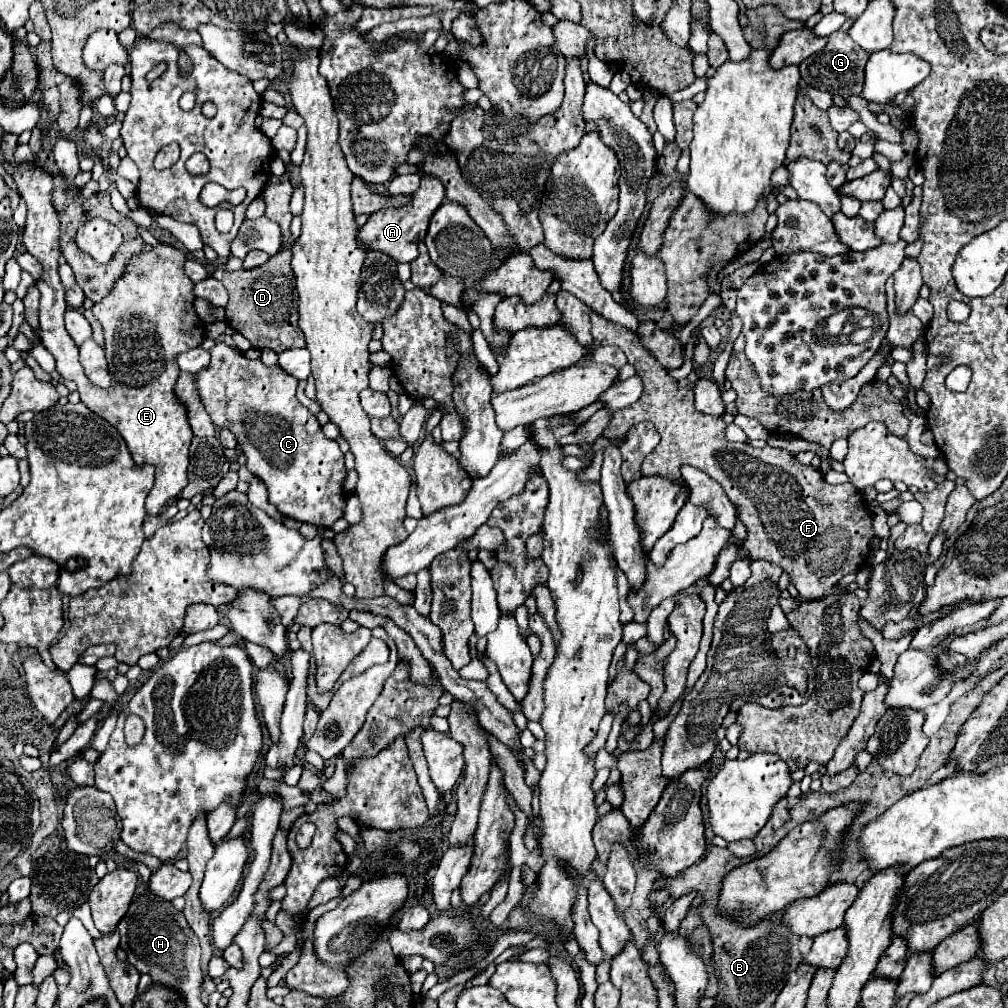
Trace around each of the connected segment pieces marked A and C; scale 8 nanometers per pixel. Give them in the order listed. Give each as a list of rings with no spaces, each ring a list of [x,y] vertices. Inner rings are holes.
[[[424,178],[422,186],[414,194],[412,206],[406,208],[386,208],[374,212],[368,222],[358,232],[358,244],[366,246],[366,250],[376,250],[380,254],[390,256],[394,262],[412,262],[418,256],[418,242],[424,240],[428,222],[434,210],[444,202],[444,190],[438,178]]]
[[[216,342],[214,348],[210,348],[210,356],[212,356],[212,358],[210,358],[208,368],[204,368],[204,370],[200,370],[200,372],[196,374],[196,390],[198,390],[200,398],[202,398],[202,404],[204,404],[206,412],[210,414],[212,424],[214,424],[216,428],[228,428],[228,430],[236,436],[236,440],[238,440],[238,444],[240,444],[240,448],[242,448],[242,452],[244,452],[244,456],[246,456],[246,468],[248,468],[256,478],[260,478],[260,480],[266,484],[266,488],[268,488],[268,500],[270,500],[284,516],[294,518],[294,520],[300,520],[300,522],[314,524],[314,526],[318,526],[318,528],[330,528],[332,522],[338,520],[338,518],[342,516],[342,510],[344,510],[344,494],[342,494],[342,482],[344,482],[344,476],[346,476],[344,454],[342,454],[342,450],[340,450],[340,446],[338,446],[336,440],[330,440],[330,438],[326,438],[326,436],[322,434],[322,428],[320,428],[316,416],[314,416],[308,408],[304,408],[304,406],[298,402],[298,398],[296,398],[298,380],[296,380],[294,376],[286,374],[280,366],[266,366],[266,364],[262,364],[262,360],[248,360],[248,358],[244,358],[238,350],[230,348],[226,342]]]

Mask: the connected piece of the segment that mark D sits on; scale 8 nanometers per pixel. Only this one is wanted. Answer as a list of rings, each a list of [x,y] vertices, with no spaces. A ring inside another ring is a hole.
[[[288,248],[280,250],[272,256],[264,266],[252,270],[218,270],[218,278],[228,290],[228,304],[226,304],[226,320],[228,324],[240,332],[250,344],[258,350],[274,350],[282,354],[290,348],[304,348],[304,336],[298,328],[298,294],[296,294],[296,280],[290,266],[292,252]]]

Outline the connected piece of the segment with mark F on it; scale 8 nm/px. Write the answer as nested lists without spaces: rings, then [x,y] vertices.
[[[588,308],[588,314],[596,346],[618,346],[626,354],[628,364],[636,368],[636,376],[644,386],[638,402],[612,412],[604,436],[610,440],[621,439],[632,424],[646,420],[652,422],[662,436],[656,450],[642,462],[642,476],[660,476],[674,482],[680,480],[680,468],[684,464],[704,470],[724,488],[728,500],[738,510],[740,522],[748,528],[748,538],[742,544],[742,550],[748,552],[748,560],[766,560],[780,566],[804,600],[834,594],[842,576],[866,564],[870,540],[876,534],[860,490],[850,482],[840,486],[828,484],[816,468],[800,464],[788,450],[728,442],[724,438],[726,422],[718,416],[700,414],[694,408],[692,390],[680,388],[628,328],[602,318],[592,312],[592,308]]]

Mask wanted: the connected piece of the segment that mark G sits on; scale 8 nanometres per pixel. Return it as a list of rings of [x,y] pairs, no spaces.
[[[838,30],[834,34],[828,36],[828,44],[808,56],[802,64],[800,64],[800,74],[802,74],[802,80],[818,90],[826,90],[830,94],[836,94],[836,96],[850,96],[850,94],[860,94],[862,90],[862,84],[864,84],[864,66],[866,66],[866,60],[868,60],[868,52],[862,50],[846,32]]]

